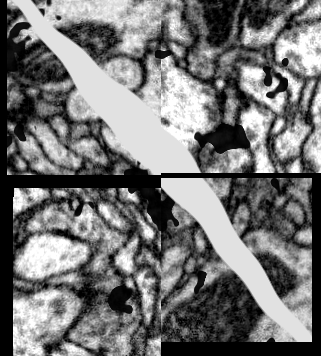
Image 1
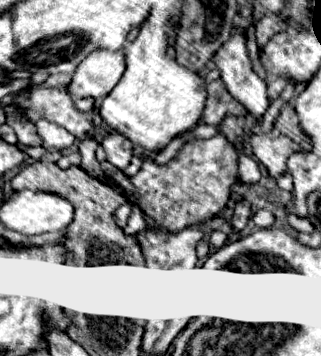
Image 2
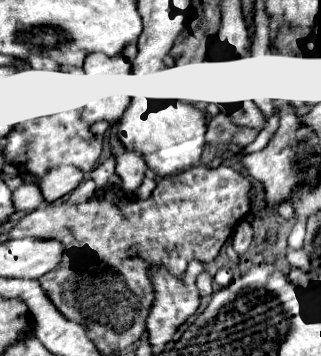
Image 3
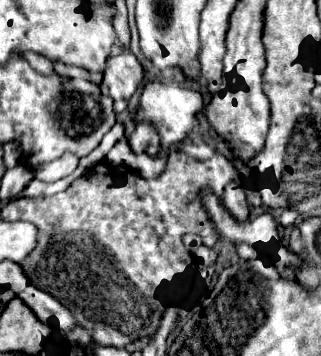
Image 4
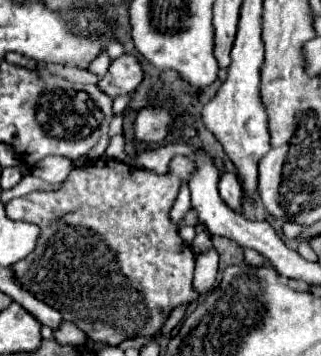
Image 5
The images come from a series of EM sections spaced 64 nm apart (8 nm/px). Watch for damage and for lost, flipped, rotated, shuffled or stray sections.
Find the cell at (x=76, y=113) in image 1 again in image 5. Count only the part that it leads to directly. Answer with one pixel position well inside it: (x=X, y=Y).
(x=125, y=74)

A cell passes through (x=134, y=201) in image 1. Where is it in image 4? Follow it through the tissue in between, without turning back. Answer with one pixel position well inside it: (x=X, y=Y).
(x=144, y=134)

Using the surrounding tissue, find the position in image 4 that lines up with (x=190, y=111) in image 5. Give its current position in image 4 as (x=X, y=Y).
(x=188, y=112)

